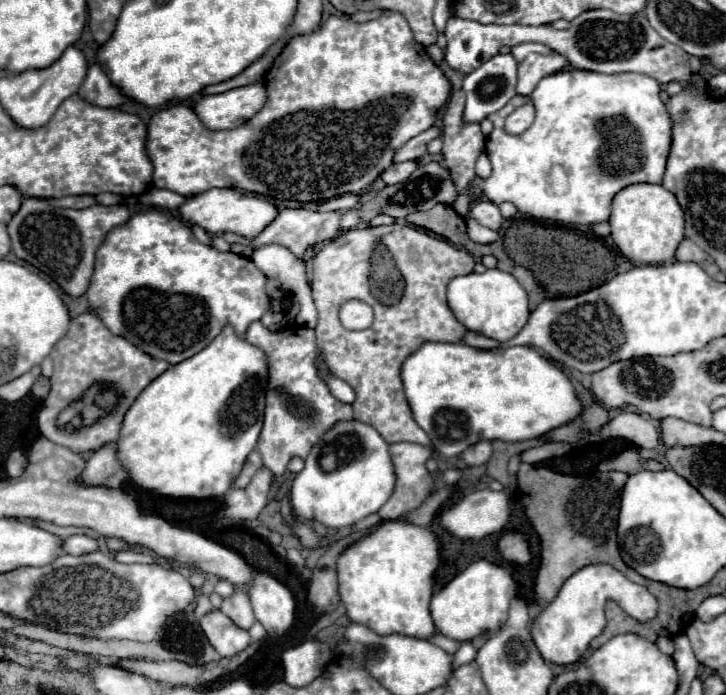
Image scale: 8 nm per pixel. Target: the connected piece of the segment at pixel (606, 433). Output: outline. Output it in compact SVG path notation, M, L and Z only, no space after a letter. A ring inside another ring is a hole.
M620 412L614 420L610 420L598 434L586 436L592 442L608 440L608 438L624 438L634 442L638 448L656 448L658 430L646 418L636 412Z

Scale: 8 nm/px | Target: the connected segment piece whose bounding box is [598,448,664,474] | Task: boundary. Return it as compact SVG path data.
M628 448L622 454L618 454L616 458L600 462L598 468L602 472L620 470L620 472L626 472L626 474L634 474L634 472L640 472L640 470L662 470L664 466L660 462L656 462L656 460L642 460L638 456L638 448Z

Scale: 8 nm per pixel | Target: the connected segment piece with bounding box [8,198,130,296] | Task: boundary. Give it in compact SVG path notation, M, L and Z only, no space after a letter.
M26 198L14 218L8 222L8 234L12 238L12 250L18 258L48 274L66 294L80 296L86 292L86 284L90 282L98 244L102 244L110 228L124 224L128 218L130 212L124 204L94 204L90 208L72 210L52 208L52 204L44 198Z

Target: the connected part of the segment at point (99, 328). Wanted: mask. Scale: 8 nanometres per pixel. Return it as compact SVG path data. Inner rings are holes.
M80 314L70 322L68 334L54 346L50 354L54 362L54 374L50 376L52 390L48 398L44 400L44 408L38 414L38 428L42 436L52 440L54 444L66 446L76 452L90 452L102 448L102 444L110 444L118 438L120 426L124 420L124 414L128 408L134 404L134 400L140 396L140 392L154 380L158 378L166 368L166 360L158 360L130 344L122 336L114 336L98 316L94 314ZM92 384L100 384L98 388L106 388L106 408L104 414L100 416L98 422L92 426L84 426L80 430L68 432L64 428L56 426L58 414L74 400L78 400Z

